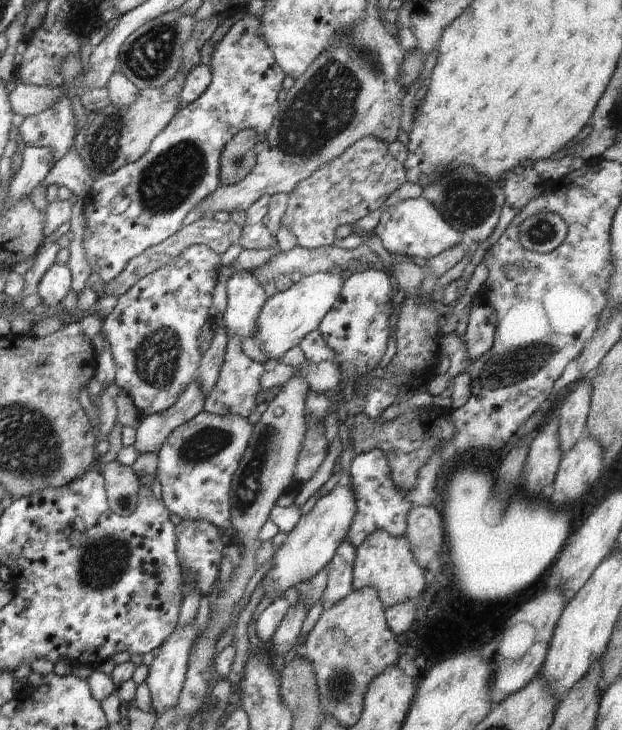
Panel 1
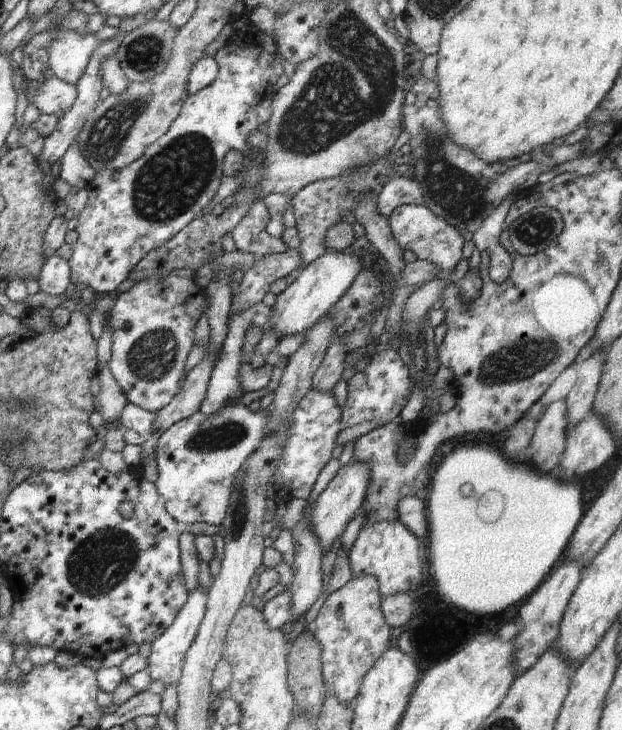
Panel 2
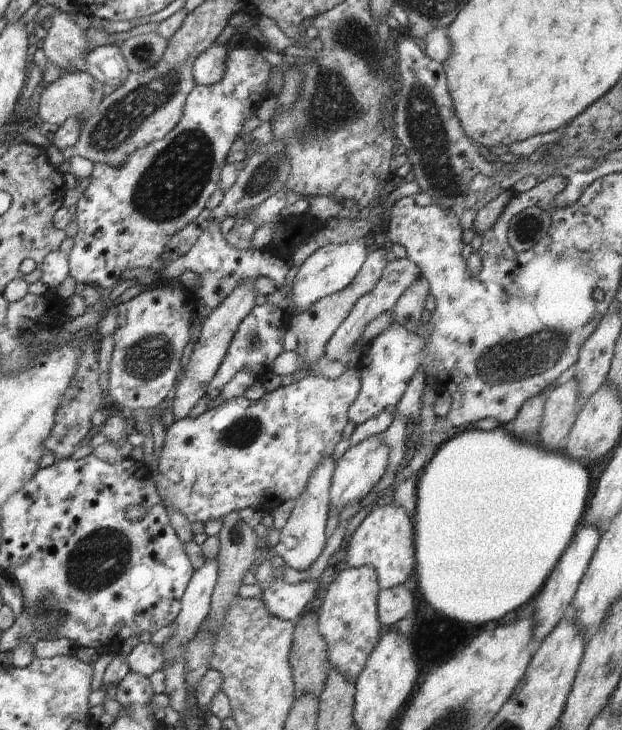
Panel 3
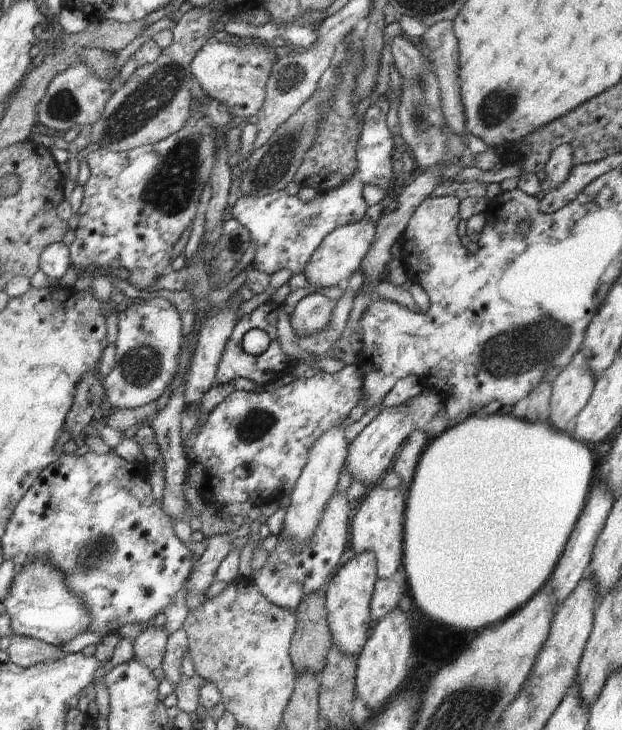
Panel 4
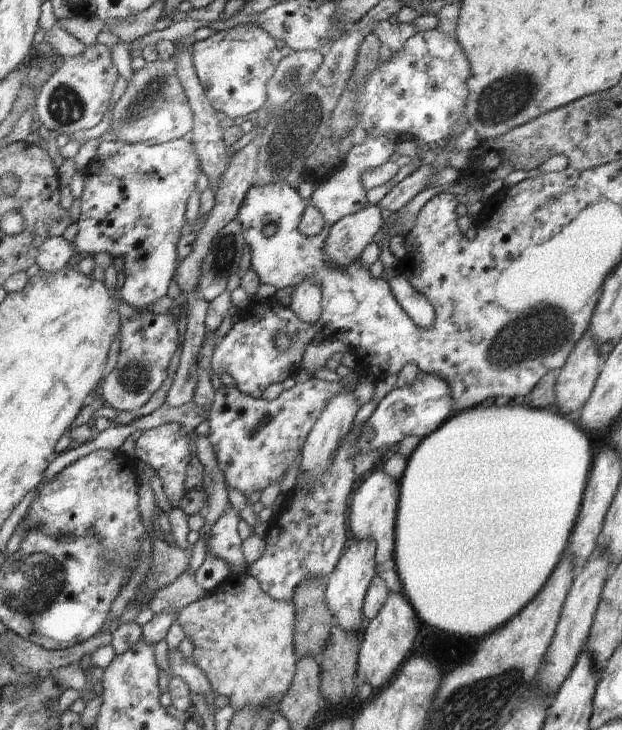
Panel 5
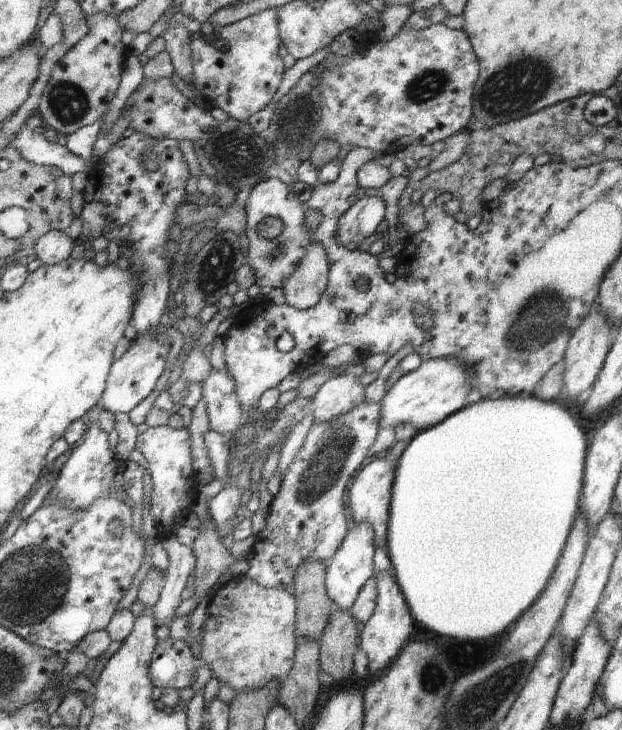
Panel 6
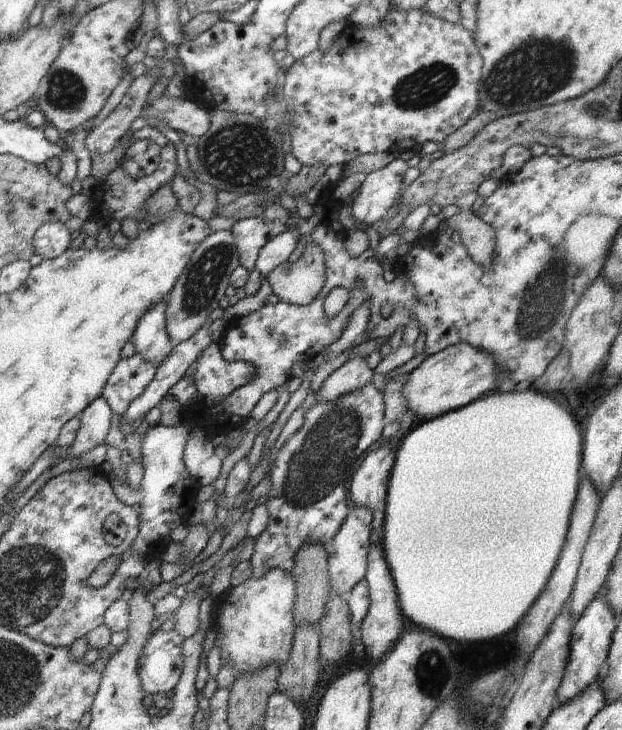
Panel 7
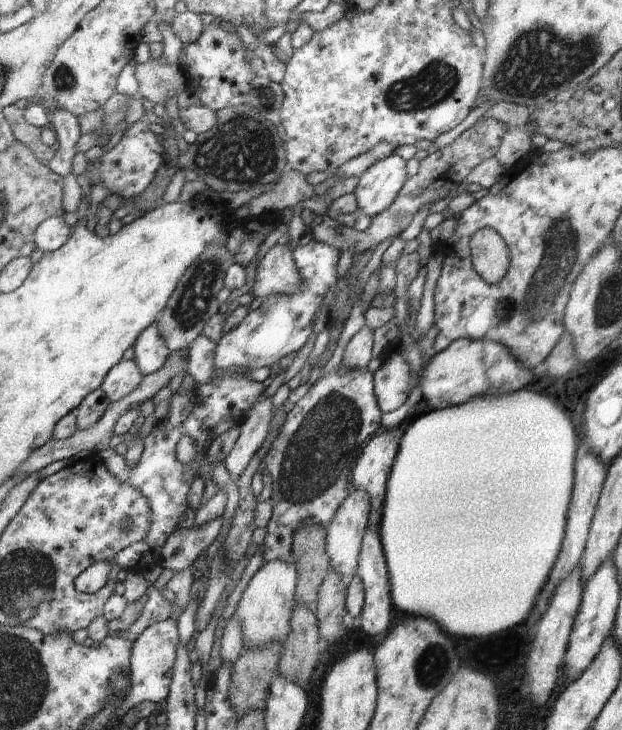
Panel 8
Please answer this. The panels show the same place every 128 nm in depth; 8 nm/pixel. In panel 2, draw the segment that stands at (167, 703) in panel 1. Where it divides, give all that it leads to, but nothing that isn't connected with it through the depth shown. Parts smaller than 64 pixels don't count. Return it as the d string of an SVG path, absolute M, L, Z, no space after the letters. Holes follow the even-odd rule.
M198 582L198 588L188 594L186 604L178 612L174 623L152 644L152 654L148 656L148 668L146 670L152 681L160 680L165 686L178 685L182 675L184 656L188 652L188 648L194 643L200 624L204 619L207 600L206 588Z

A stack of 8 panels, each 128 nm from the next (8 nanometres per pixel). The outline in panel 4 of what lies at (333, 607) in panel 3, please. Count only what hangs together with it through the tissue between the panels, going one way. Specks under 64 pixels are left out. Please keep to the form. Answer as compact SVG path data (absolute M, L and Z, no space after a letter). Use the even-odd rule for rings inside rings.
M372 550L354 554L350 561L332 576L324 590L325 608L333 644L346 656L358 656L370 634L373 622L370 616L370 600L377 580L376 556Z

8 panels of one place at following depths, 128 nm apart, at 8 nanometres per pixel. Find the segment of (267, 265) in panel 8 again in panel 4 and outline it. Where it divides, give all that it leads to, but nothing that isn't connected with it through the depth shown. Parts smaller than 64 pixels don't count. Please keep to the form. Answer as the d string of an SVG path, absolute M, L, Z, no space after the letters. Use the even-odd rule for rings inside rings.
M318 292L302 298L290 316L290 324L296 336L297 334L314 335L315 333L324 335L328 322L335 314L334 306L336 306L336 301Z

